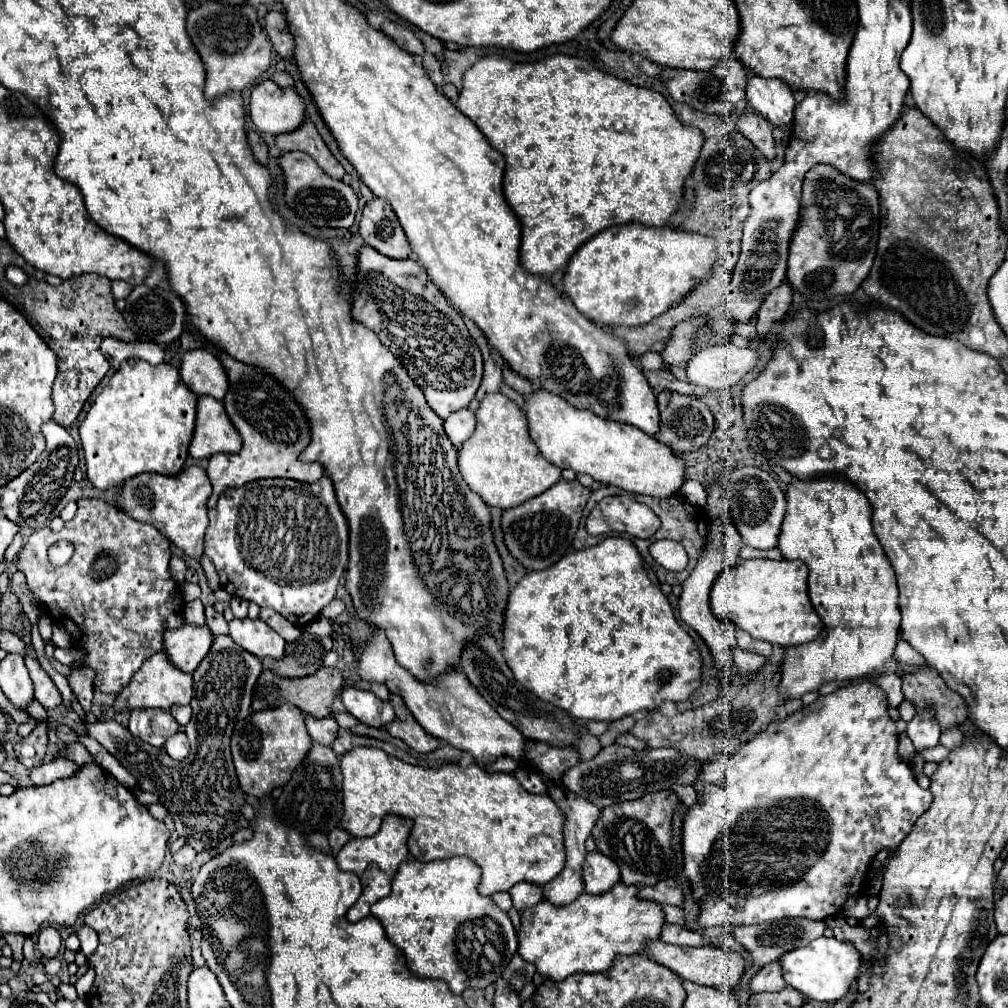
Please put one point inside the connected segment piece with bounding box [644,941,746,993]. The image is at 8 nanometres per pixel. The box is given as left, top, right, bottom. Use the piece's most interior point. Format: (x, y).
(712, 966)

